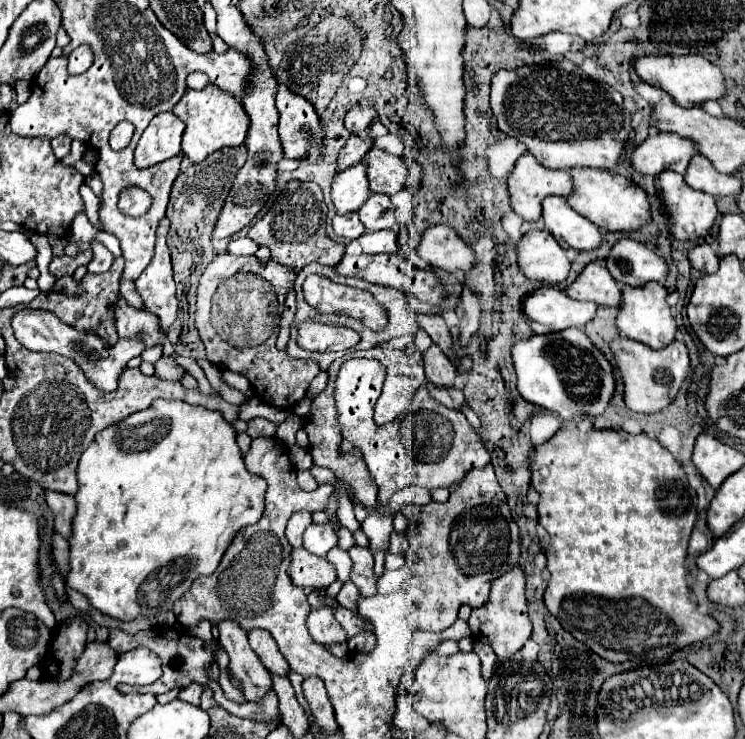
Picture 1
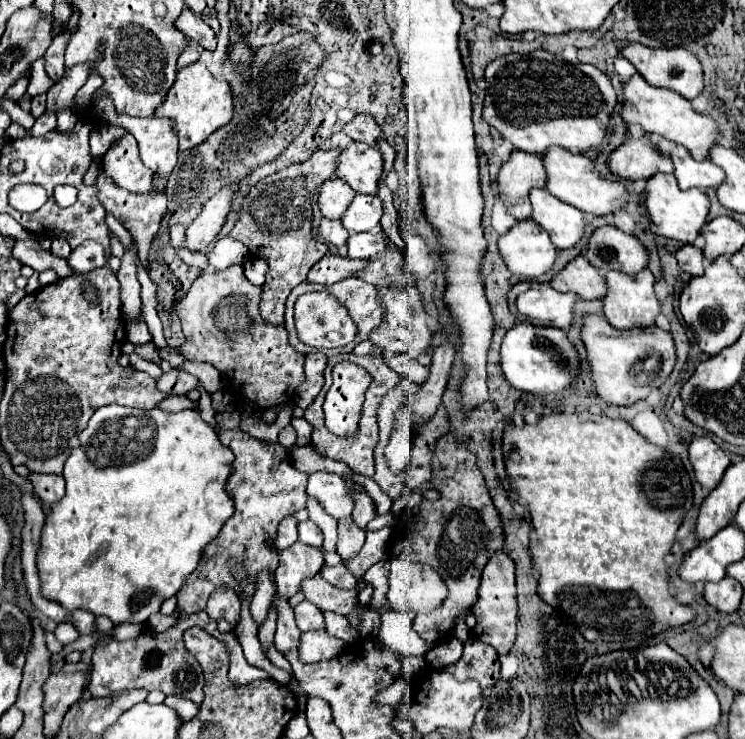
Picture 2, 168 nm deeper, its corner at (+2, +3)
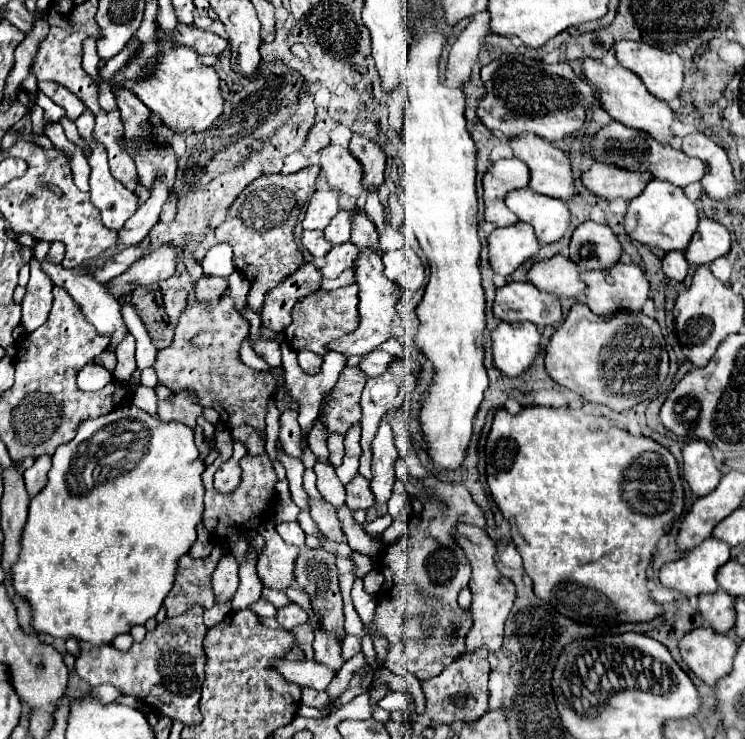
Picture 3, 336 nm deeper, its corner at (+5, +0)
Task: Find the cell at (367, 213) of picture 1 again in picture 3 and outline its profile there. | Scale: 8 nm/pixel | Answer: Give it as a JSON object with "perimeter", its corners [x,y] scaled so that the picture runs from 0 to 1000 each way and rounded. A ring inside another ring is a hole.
{"perimeter":[[[459,284],[454,287],[446,300],[438,306],[435,311],[435,322],[443,327],[443,330],[462,330],[470,325],[470,287]]]}

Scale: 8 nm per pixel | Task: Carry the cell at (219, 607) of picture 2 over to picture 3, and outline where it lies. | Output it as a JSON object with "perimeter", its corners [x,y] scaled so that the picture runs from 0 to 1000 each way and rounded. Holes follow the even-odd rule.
{"perimeter":[[[301,747],[293,766],[285,774],[285,798],[290,815],[303,815],[314,806],[319,796],[319,760],[311,747]]]}

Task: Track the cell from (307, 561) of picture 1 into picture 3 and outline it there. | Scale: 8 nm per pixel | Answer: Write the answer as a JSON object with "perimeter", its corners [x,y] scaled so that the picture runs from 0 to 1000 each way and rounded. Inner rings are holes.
{"perimeter":[[[357,704],[349,709],[346,723],[354,725],[354,747],[346,752],[346,779],[354,793],[368,798],[381,798],[395,788],[395,758],[400,752],[400,742],[381,736],[376,725],[370,725],[368,709]]]}

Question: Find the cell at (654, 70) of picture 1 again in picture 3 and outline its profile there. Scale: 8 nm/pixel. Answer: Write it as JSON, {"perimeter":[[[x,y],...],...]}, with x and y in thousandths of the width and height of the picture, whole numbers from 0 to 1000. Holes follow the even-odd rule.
{"perimeter":[[[827,57],[821,65],[827,70],[827,81],[838,92],[851,97],[864,111],[864,116],[870,119],[870,124],[875,130],[881,130],[886,135],[894,135],[894,138],[910,133],[910,127],[915,122],[915,114],[918,114],[918,84],[910,73],[891,70],[891,68],[870,62],[864,57]]]}

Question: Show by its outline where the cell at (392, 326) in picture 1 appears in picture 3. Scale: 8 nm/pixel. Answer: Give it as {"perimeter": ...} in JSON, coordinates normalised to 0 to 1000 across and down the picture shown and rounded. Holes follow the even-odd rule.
{"perimeter":[[[470,384],[446,395],[421,395],[416,401],[411,401],[408,406],[403,406],[395,417],[392,417],[392,438],[381,447],[387,465],[395,474],[416,474],[424,476],[427,482],[435,482],[438,474],[435,468],[451,457],[456,457],[459,452],[475,449],[481,444],[483,428],[481,428],[481,387]]]}

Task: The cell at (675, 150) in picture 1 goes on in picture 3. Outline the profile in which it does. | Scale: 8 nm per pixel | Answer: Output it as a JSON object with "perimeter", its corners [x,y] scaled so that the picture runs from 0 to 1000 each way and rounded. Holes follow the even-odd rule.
{"perimeter":[[[800,219],[789,233],[781,235],[781,249],[803,268],[821,273],[827,268],[848,271],[875,244],[870,233],[846,233],[827,225]]]}

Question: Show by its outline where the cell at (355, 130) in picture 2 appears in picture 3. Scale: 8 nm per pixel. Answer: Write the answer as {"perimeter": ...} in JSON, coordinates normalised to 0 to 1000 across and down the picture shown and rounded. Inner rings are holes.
{"perimeter":[[[475,181],[472,192],[470,192],[470,208],[486,222],[489,254],[491,257],[510,254],[510,249],[515,244],[515,222],[518,222],[518,211],[510,203],[510,198],[489,184]]]}

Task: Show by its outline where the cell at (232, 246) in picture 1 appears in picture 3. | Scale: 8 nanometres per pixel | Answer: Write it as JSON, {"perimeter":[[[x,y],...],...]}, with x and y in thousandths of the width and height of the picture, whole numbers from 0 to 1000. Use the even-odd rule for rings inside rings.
{"perimeter":[[[290,330],[279,338],[277,349],[271,352],[271,368],[274,373],[298,373],[306,379],[306,373],[314,368],[311,355],[311,336],[306,330]]]}

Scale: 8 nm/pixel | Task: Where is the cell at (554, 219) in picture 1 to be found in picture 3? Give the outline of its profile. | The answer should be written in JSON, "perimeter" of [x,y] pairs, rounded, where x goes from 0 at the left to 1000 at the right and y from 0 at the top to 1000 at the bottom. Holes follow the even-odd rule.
{"perimeter":[[[711,254],[687,257],[679,265],[679,276],[701,300],[717,309],[722,325],[730,330],[749,327],[765,306],[765,284],[754,271],[719,263]]]}

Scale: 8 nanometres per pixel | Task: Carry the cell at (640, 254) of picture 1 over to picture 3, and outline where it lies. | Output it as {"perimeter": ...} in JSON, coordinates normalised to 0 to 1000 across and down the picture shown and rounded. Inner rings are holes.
{"perimeter":[[[781,300],[773,306],[765,322],[765,349],[779,368],[787,365],[813,365],[832,355],[832,327],[821,317],[819,306],[800,300]]]}

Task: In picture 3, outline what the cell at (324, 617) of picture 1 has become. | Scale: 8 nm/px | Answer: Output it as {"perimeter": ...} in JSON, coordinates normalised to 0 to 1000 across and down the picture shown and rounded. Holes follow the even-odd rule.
{"perimeter":[[[384,817],[384,820],[370,825],[370,842],[384,853],[389,853],[389,850],[395,850],[400,844],[408,844],[411,839],[413,839],[413,831],[400,817]]]}

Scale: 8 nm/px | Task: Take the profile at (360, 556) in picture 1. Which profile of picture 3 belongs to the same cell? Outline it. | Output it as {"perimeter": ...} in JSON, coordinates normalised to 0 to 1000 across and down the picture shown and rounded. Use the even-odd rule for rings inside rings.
{"perimeter":[[[416,633],[408,636],[408,663],[413,668],[413,687],[416,687],[416,698],[424,706],[424,712],[448,733],[459,733],[462,731],[462,720],[456,712],[456,704],[451,701],[451,687],[446,682],[440,682],[427,660],[424,660],[424,644]]]}

